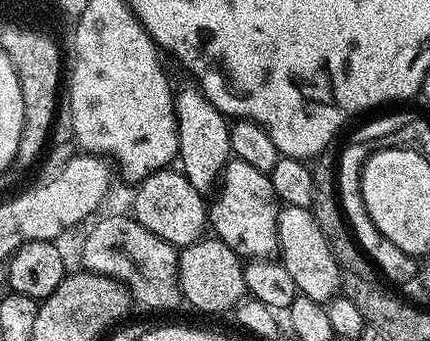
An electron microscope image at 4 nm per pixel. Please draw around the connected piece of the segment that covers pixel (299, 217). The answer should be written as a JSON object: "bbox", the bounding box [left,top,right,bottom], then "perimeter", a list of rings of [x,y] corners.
{"bbox":[277,206,340,305],"perimeter":[[[283,206],[279,210],[277,254],[301,294],[323,305],[339,294],[340,268],[311,208]]]}

